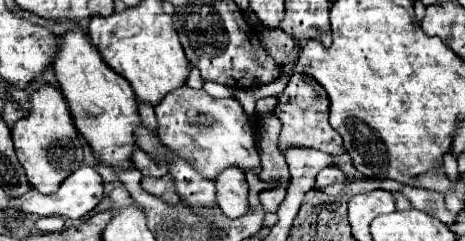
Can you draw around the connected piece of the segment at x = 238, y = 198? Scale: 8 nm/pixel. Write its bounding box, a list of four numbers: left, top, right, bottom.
[215,167,249,219]

